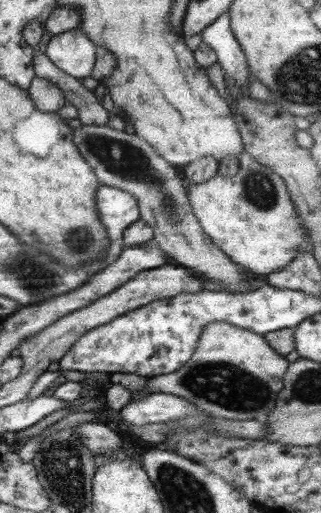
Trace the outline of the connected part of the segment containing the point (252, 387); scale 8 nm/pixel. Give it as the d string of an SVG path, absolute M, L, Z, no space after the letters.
M211 322L202 331L192 358L182 368L148 379L143 387L150 393L166 393L185 398L194 403L200 411L212 416L230 420L259 420L265 422L267 416L275 410L275 403L284 387L284 377L289 370L289 361L282 356L263 335L236 328L227 322Z

